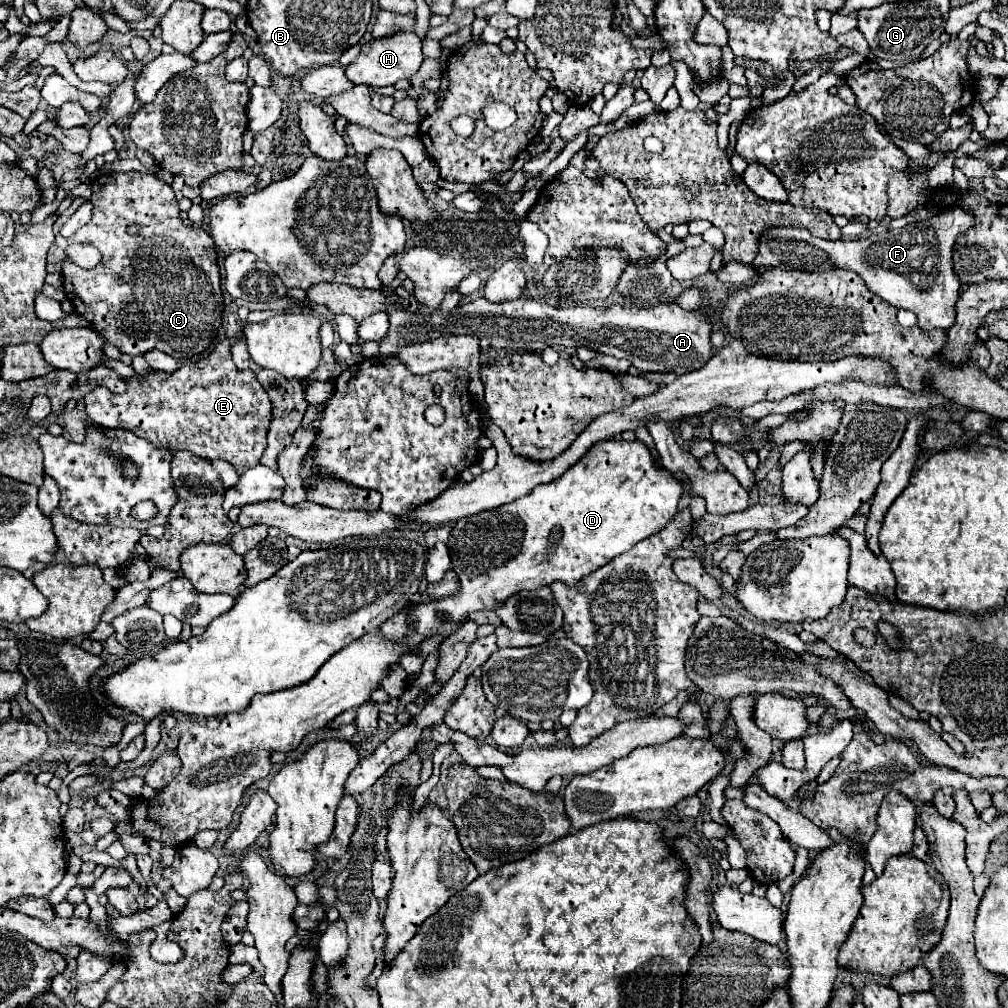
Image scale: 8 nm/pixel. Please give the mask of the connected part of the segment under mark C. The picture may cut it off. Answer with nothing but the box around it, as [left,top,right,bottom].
[49,173,223,363]

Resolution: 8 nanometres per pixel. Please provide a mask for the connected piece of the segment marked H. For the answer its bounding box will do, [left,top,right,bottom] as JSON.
[345,31,423,87]

